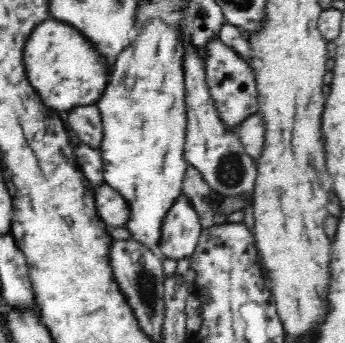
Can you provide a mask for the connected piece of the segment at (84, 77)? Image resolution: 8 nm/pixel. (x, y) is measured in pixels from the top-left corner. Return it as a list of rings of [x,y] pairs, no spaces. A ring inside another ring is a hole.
[[[47,19],[31,31],[25,43],[23,63],[27,79],[37,89],[43,103],[59,111],[95,103],[105,89],[105,79],[101,79],[101,71],[97,71],[97,55],[89,51],[89,43],[85,43],[73,27],[55,19]]]

